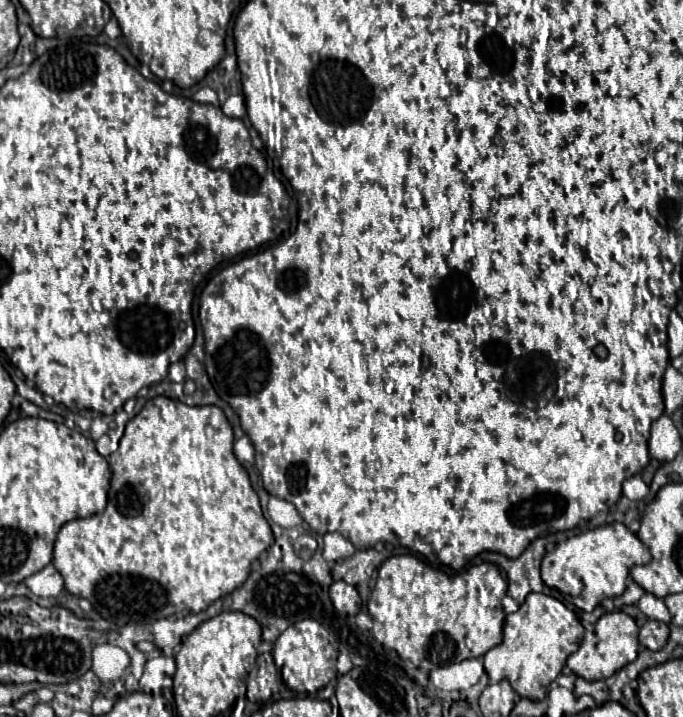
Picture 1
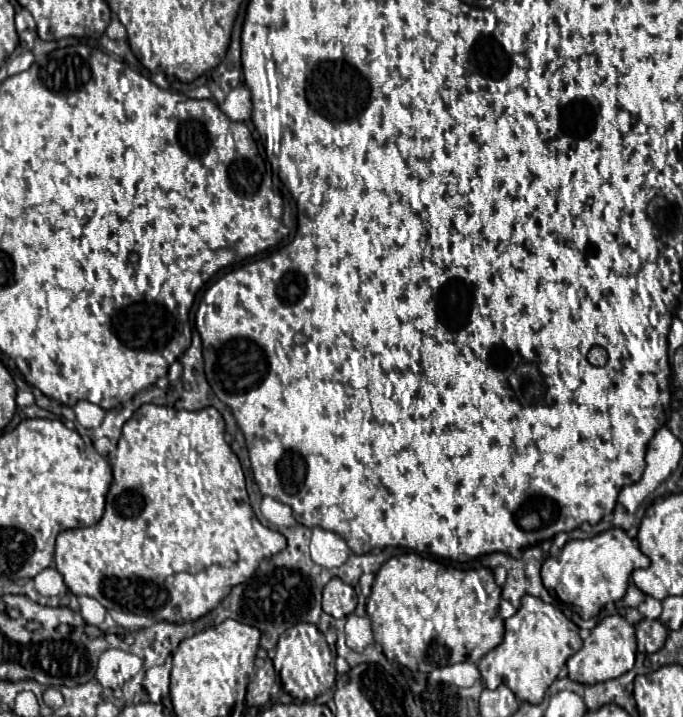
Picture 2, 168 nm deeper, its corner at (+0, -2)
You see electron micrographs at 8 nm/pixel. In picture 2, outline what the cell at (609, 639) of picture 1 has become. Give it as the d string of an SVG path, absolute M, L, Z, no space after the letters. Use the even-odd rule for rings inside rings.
M611 615L605 617L593 631L591 635L583 641L583 647L569 657L567 669L569 669L569 679L581 683L581 685L595 685L603 683L609 679L615 679L627 671L633 669L635 663L635 629L629 625L621 615Z

